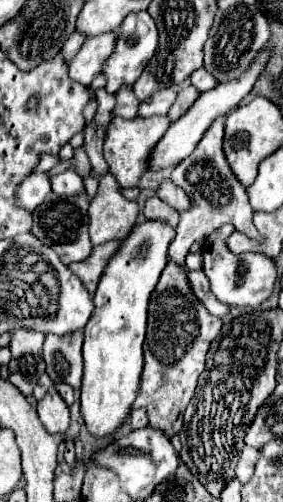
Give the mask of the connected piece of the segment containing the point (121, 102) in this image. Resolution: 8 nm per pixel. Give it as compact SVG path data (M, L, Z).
M126 85L120 91L116 91L114 97L116 97L116 105L114 105L112 115L110 115L112 119L116 119L116 117L122 117L122 119L138 117L138 105L140 103L132 91L132 85Z

